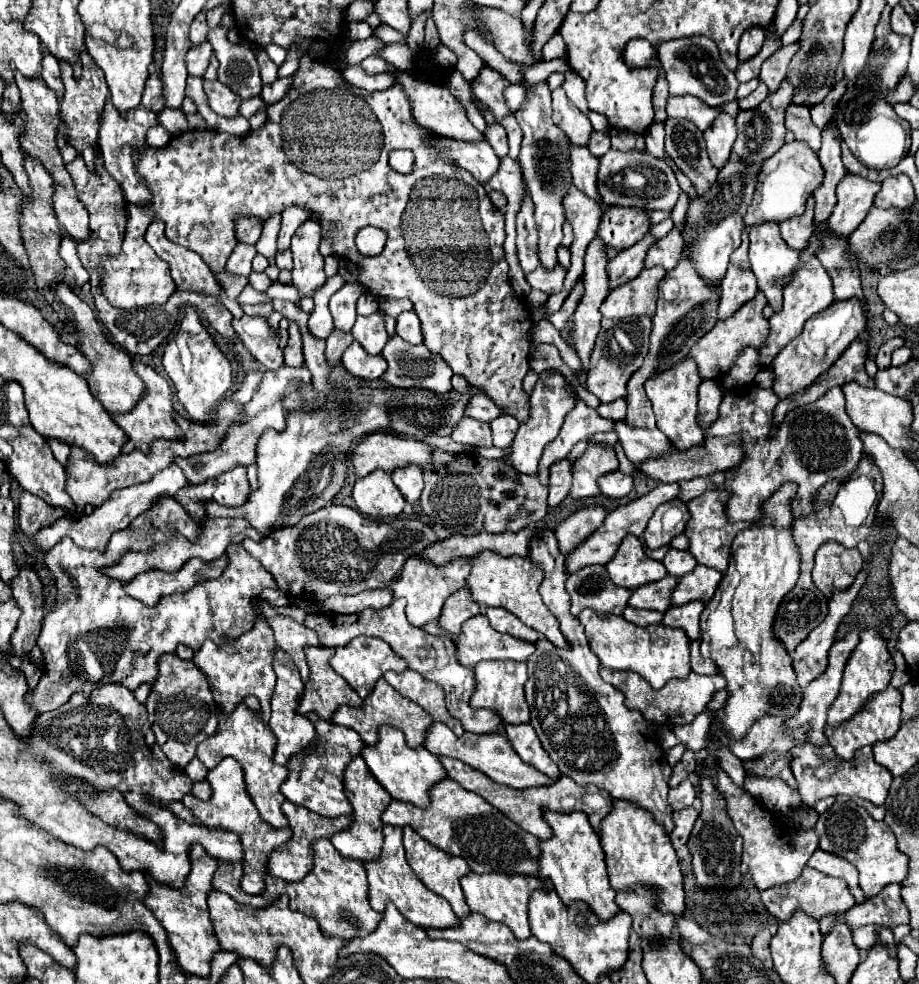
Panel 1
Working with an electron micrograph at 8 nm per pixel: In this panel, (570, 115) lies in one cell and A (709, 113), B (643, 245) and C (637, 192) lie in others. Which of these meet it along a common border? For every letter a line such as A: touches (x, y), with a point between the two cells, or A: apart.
A: apart
B: apart
C: apart

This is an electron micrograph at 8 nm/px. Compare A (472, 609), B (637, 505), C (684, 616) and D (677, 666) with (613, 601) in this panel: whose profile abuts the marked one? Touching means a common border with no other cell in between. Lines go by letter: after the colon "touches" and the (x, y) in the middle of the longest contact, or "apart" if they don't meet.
A: apart
B: touches (586, 565)
C: apart
D: touches (599, 611)

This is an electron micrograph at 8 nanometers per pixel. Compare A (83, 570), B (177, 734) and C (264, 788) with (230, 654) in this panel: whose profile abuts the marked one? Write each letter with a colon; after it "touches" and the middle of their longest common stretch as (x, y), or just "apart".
A: touches (213, 642)
B: touches (206, 681)
C: touches (230, 708)

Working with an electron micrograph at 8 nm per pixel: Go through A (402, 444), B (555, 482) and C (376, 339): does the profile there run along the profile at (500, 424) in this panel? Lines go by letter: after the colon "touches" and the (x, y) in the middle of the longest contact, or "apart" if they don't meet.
A: apart
B: apart
C: apart

